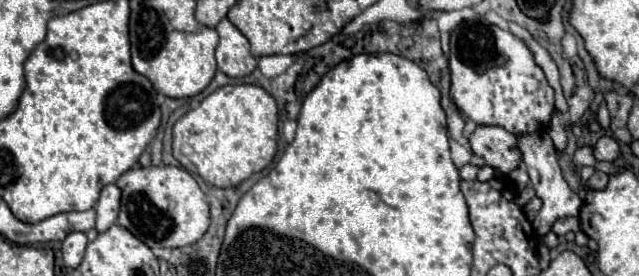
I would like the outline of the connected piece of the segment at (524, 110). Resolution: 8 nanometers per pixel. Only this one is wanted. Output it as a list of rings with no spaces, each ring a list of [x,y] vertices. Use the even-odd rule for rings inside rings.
[[[479,20],[461,22],[451,32],[449,68],[451,68],[451,100],[477,126],[501,126],[517,136],[545,132],[549,128],[549,120],[555,112],[553,106],[555,92],[549,86],[541,66],[537,66],[533,52],[527,48],[523,40],[513,36],[509,30],[501,30],[499,26],[493,24],[487,24],[485,30],[485,22]]]

